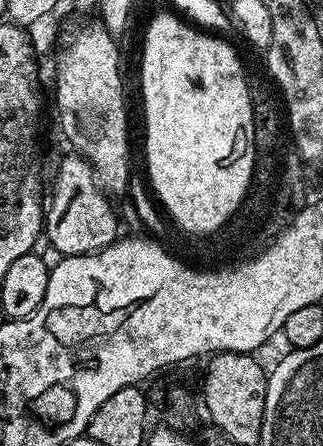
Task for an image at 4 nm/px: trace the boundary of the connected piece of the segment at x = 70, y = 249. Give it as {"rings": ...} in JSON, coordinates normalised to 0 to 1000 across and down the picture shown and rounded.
{"rings":[[[217,343],[183,365],[170,383],[170,422],[155,422],[152,453],[139,464],[139,536],[149,536],[155,561],[180,563],[186,574],[285,572],[316,554],[334,554],[372,534],[368,500],[356,493],[356,473],[344,466],[347,448],[334,444],[307,408],[294,401],[294,381],[266,357],[241,343]]]}

